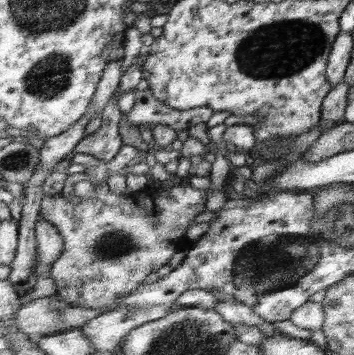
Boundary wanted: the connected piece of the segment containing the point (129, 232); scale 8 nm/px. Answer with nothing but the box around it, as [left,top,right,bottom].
[38,144,210,311]

